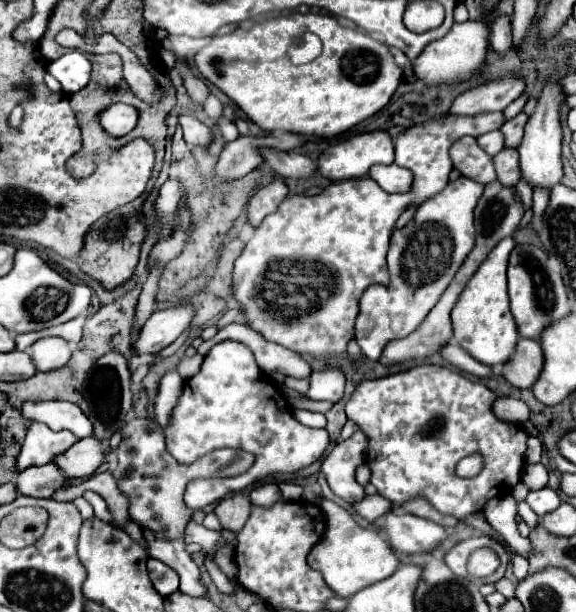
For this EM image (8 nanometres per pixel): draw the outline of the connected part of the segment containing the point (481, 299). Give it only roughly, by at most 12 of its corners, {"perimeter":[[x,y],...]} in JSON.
{"perimeter":[[507,237],[451,311],[455,341],[485,365],[519,341],[509,311]]}

